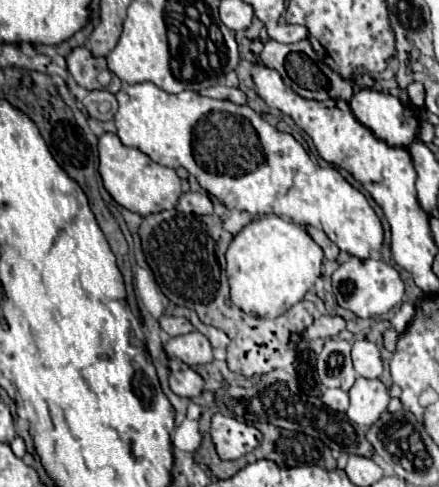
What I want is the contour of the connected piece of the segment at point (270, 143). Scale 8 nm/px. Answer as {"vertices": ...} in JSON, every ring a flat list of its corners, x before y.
{"vertices":[[125,83,117,93,117,101,119,111,115,115,115,125,117,135,125,147,139,149,159,165,173,169,185,167,199,181,201,189,217,197,225,207,247,211,249,215,279,215,291,219,297,225,323,229,341,251,347,251,359,259,367,259,379,253,383,227,365,195,347,183,335,167,315,165,303,145,291,133,275,129,249,105,235,105,231,101,203,97,195,91,181,91,173,95,155,83]]}

